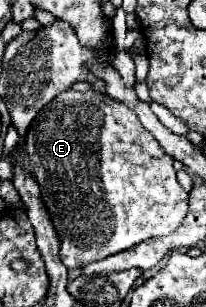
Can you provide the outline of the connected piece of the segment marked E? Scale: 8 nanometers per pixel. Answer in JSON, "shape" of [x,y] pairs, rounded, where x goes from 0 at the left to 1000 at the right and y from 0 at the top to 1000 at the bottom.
{"shape":[[[311,293],[214,345],[155,391],[117,456],[117,502],[87,508],[87,528],[184,580],[204,645],[301,788],[291,840],[340,879],[505,847],[699,782],[816,769],[903,710],[913,625],[854,586],[854,554],[835,547],[845,515],[680,410],[641,358],[612,358],[612,345],[466,293]]]}

